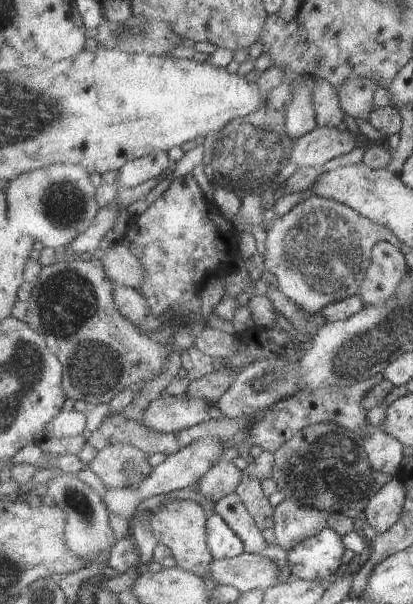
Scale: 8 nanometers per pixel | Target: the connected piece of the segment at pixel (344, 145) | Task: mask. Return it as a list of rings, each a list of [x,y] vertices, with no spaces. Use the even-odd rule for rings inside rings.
[[[317,126],[306,136],[296,140],[296,148],[291,150],[288,162],[297,168],[315,167],[360,147],[361,142],[348,130],[341,132],[337,127]]]

